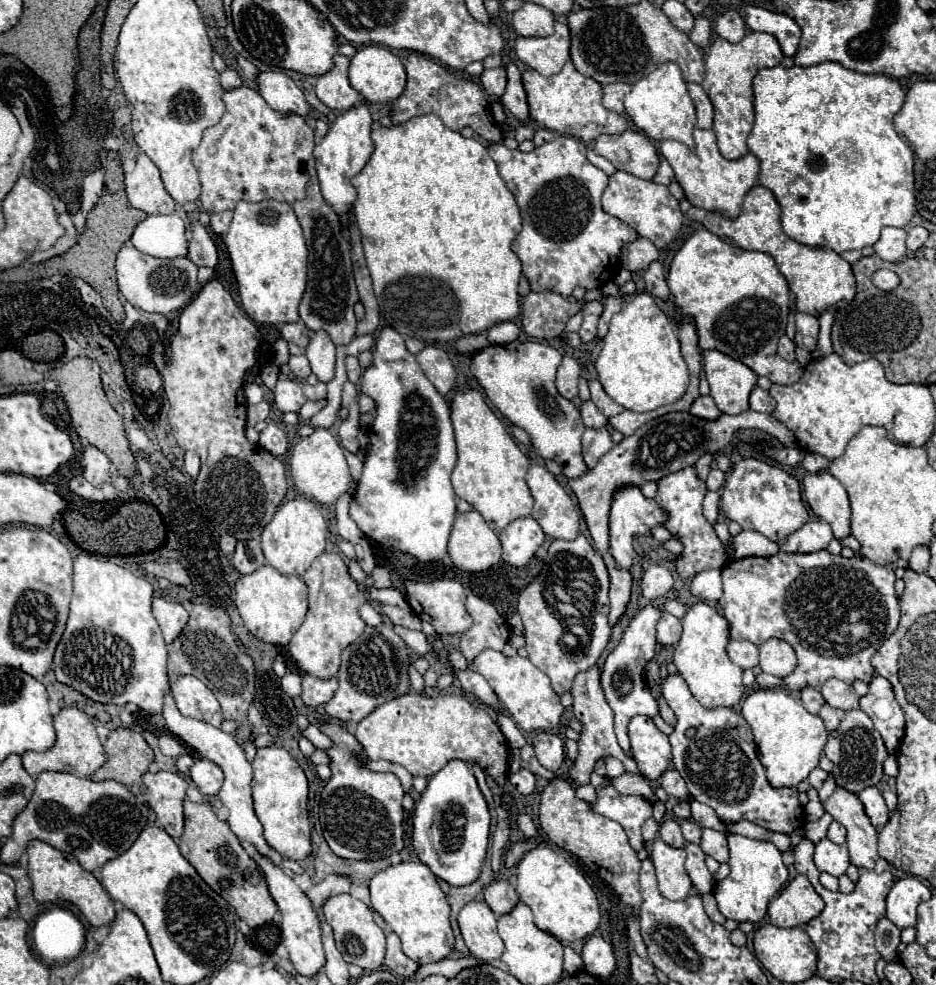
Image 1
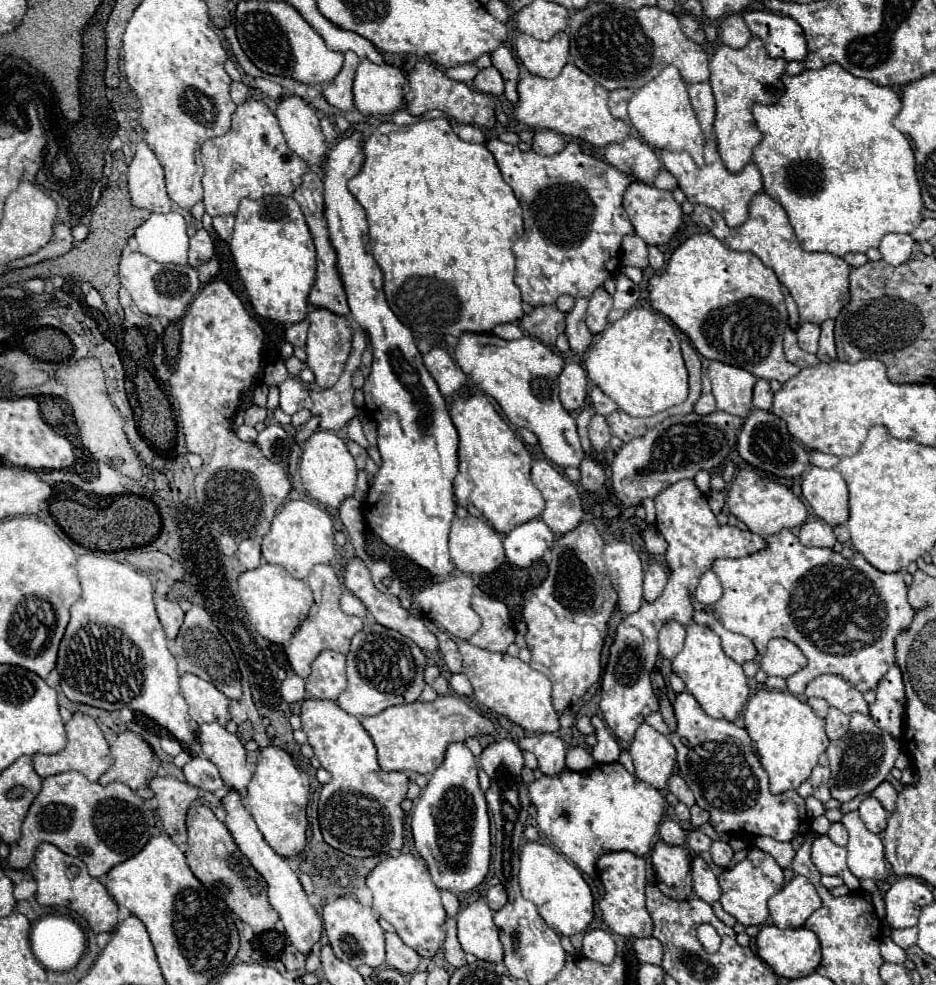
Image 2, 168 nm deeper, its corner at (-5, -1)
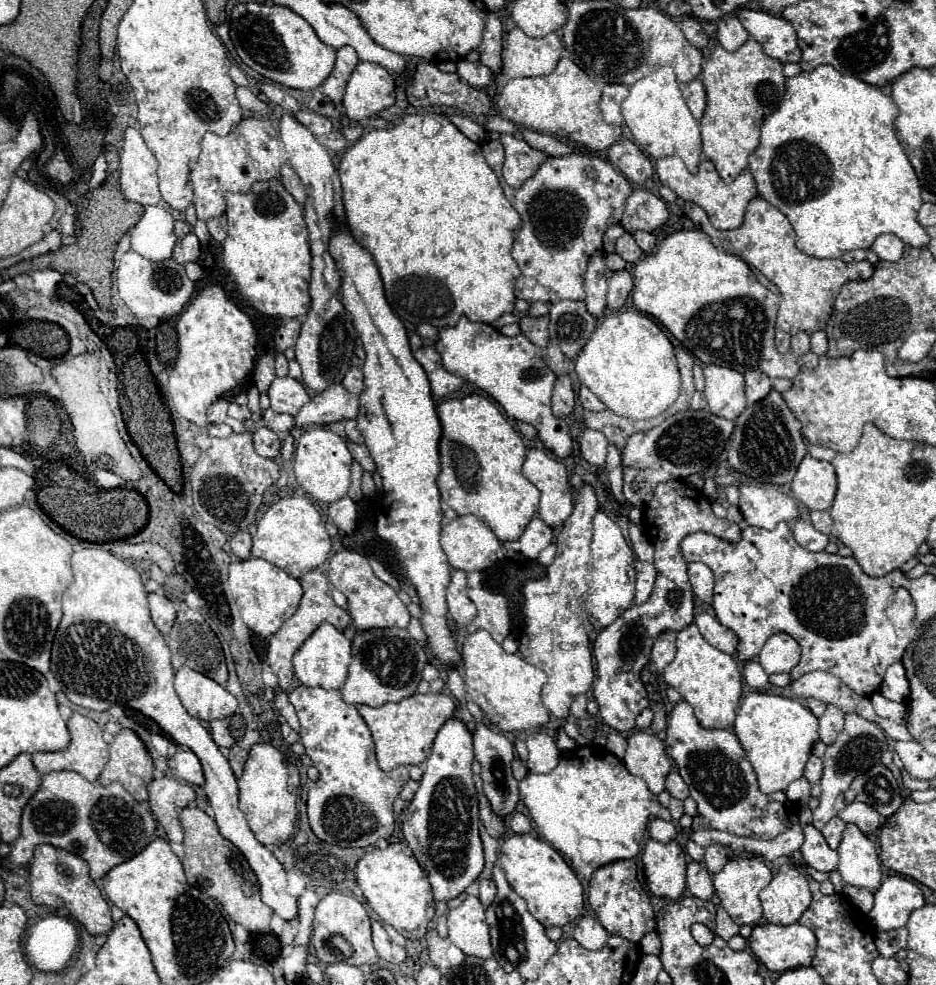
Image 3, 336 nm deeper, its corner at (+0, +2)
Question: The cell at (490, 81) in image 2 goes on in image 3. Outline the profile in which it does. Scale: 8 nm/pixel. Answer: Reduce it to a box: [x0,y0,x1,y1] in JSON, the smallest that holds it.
[456,59,494,89]

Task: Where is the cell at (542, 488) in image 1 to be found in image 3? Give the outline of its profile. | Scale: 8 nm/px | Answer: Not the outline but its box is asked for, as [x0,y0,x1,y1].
[522,449,574,527]

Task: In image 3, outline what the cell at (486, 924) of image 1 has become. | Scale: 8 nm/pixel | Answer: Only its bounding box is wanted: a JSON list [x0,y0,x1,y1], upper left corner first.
[448,897,492,959]

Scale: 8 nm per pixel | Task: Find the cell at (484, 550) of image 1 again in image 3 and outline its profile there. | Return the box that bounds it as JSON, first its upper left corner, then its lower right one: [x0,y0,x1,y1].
[442,515,502,571]

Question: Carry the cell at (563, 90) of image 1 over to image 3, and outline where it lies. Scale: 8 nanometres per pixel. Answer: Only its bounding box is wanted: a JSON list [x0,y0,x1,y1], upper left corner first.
[496,57,622,151]

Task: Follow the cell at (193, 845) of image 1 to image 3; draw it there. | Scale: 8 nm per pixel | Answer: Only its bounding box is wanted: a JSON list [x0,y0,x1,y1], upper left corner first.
[180,805,272,933]

